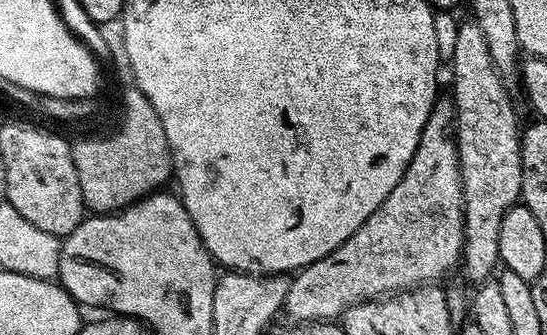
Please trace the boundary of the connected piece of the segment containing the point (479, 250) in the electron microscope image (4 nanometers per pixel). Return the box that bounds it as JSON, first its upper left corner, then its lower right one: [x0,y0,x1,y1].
[451,18,522,285]

